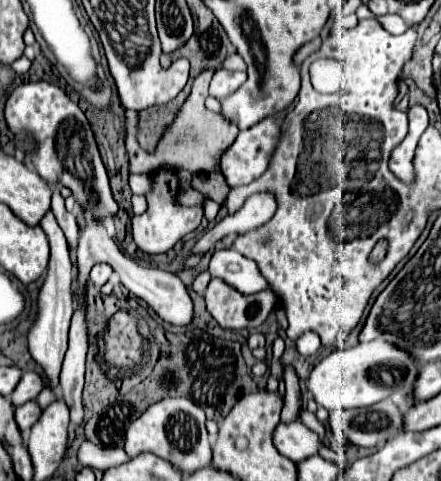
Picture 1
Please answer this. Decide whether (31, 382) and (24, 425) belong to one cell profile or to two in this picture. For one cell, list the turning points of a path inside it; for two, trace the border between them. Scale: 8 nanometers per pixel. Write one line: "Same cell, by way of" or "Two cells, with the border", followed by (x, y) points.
Two cells, with the border (15, 407), (22, 406), (22, 404), (25, 404), (30, 400), (35, 400)

